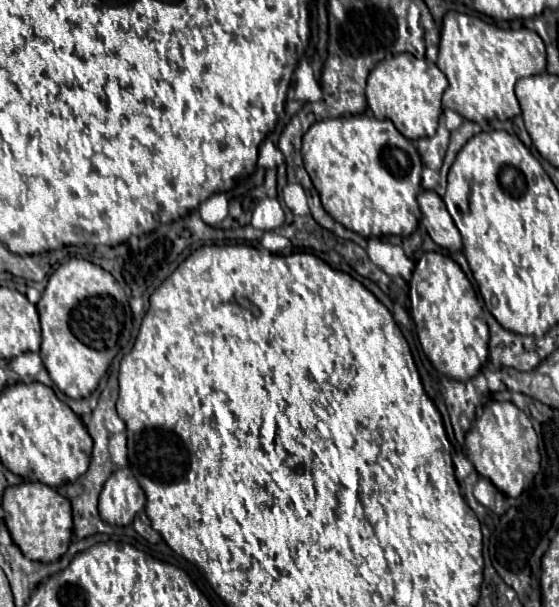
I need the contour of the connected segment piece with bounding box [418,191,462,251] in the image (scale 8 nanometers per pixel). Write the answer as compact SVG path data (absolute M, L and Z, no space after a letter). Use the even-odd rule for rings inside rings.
M422 191L418 195L418 205L422 211L422 223L426 225L426 231L432 237L432 241L448 251L460 251L462 237L450 217L442 197L434 191Z

